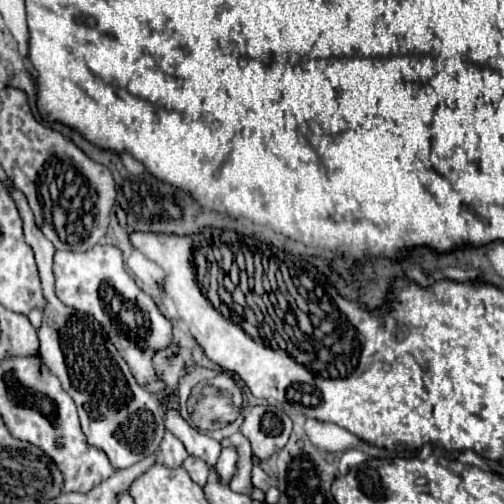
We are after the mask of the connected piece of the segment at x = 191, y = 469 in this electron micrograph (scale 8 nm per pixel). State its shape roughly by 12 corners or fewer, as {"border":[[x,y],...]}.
{"border":[[187,457],[183,467],[197,485],[205,485],[209,469],[197,457]]}

